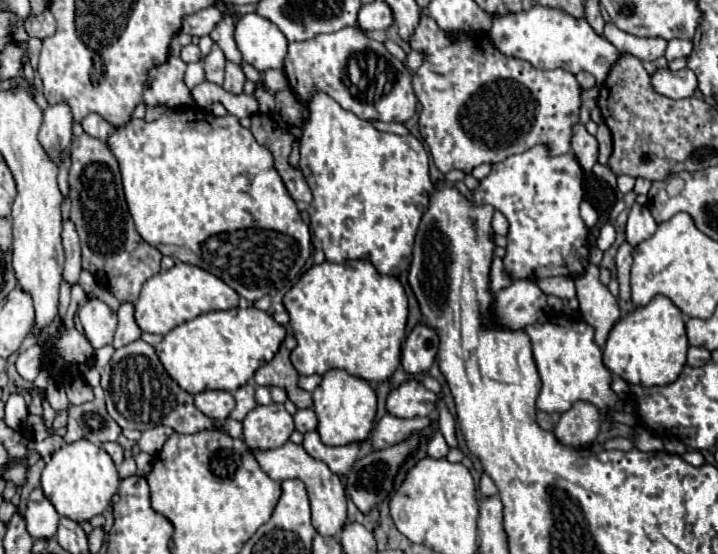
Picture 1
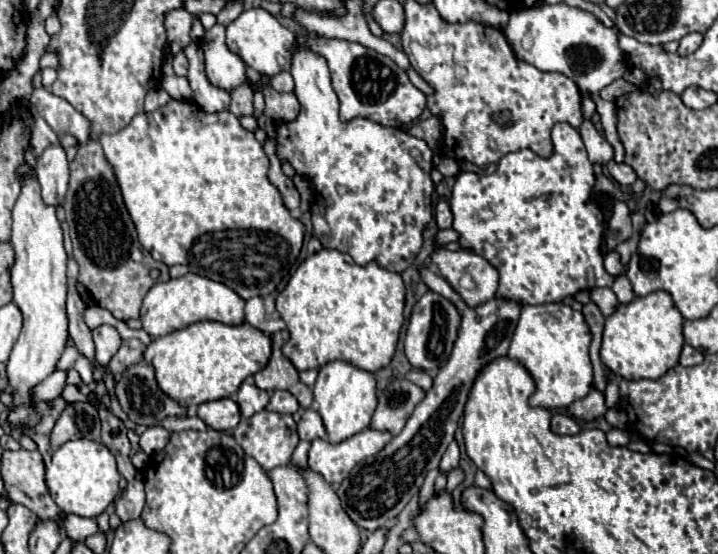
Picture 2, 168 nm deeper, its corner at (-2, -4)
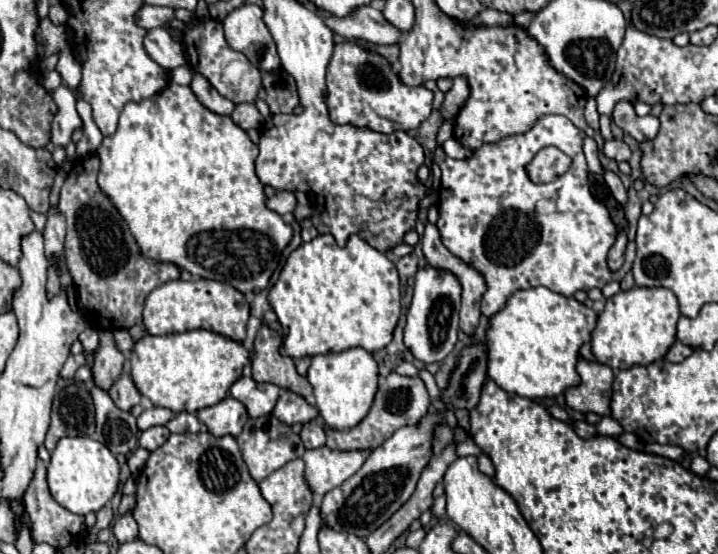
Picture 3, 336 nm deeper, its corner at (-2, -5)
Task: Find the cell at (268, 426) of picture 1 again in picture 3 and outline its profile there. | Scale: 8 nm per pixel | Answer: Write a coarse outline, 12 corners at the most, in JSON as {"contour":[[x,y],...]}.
{"contour":[[274,415],[248,419],[236,437],[260,481],[304,455],[304,443]]}

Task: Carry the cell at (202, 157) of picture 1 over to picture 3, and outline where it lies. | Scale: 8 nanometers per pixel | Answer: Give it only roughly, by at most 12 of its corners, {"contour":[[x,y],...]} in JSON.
{"contour":[[188,85],[128,103],[100,189],[144,257],[240,293],[292,227]]}

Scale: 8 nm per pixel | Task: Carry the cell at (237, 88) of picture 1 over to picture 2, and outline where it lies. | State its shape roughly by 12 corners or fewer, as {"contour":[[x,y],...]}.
{"contour":[[248,84],[232,90],[230,112],[252,116],[252,90]]}

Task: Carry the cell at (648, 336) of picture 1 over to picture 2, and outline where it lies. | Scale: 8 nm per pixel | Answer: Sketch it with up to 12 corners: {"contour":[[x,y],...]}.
{"contour":[[660,290],[606,318],[600,360],[626,380],[678,364],[684,318]]}

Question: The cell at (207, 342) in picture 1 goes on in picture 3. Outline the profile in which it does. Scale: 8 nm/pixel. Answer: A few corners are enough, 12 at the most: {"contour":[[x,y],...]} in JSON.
{"contour":[[206,329],[144,335],[130,357],[156,407],[198,413],[252,353]]}

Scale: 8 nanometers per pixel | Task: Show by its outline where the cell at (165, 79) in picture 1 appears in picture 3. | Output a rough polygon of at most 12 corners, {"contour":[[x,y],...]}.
{"contour":[[148,31],[148,55],[168,71],[188,65],[182,43]]}

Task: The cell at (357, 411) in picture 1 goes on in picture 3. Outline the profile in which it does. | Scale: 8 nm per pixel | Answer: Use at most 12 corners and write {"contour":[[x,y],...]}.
{"contour":[[368,351],[316,355],[308,369],[328,429],[370,411],[378,367]]}

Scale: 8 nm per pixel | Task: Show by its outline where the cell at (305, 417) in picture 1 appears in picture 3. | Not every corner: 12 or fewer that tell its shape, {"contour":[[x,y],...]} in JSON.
{"contour":[[318,421],[304,423],[300,437],[306,449],[322,447],[326,431]]}

